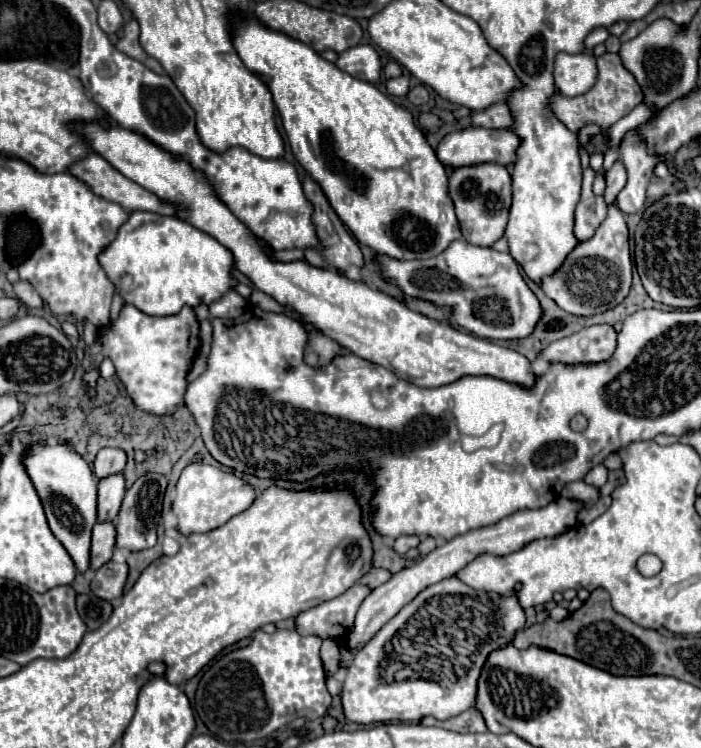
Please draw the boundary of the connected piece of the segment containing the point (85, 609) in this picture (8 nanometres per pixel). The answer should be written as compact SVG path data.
M79 594L77 596L77 610L79 610L79 616L83 618L83 622L87 624L87 628L97 630L101 624L107 622L107 618L113 612L113 606L101 598Z

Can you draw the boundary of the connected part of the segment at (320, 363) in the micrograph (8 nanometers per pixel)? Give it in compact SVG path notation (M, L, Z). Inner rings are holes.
M303 324L303 326L309 330L309 344L305 348L305 362L313 368L327 366L331 362L331 358L335 358L339 354L337 342L333 342L331 338L317 332L311 324Z

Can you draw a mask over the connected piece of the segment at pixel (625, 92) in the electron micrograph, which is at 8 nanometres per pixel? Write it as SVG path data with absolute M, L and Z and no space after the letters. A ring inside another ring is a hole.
M605 52L603 56L597 58L597 80L593 84L593 88L581 96L575 98L567 98L559 92L555 92L549 98L549 108L555 114L555 118L559 122L563 122L573 134L579 134L587 124L597 124L599 128L609 128L613 126L617 120L621 120L623 116L627 116L635 106L639 106L645 98L641 86L637 84L635 76L623 66L623 60L619 54L613 52Z

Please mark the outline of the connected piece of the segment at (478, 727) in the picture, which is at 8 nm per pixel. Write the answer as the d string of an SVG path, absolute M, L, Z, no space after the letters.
M469 708L469 710L461 712L459 716L443 720L443 722L427 716L421 720L421 726L439 726L439 728L445 728L451 732L485 732L487 730L479 710L475 710L475 708Z

